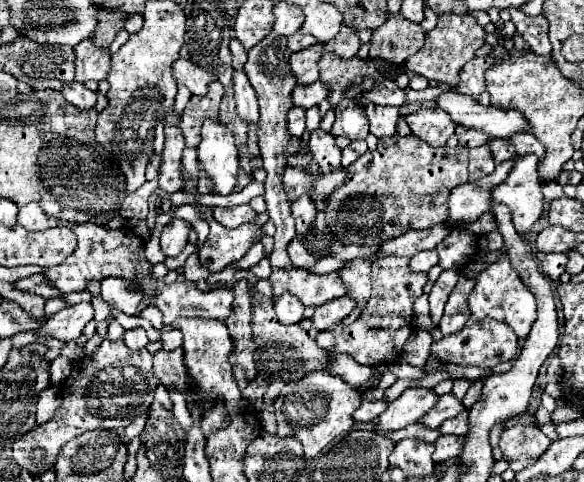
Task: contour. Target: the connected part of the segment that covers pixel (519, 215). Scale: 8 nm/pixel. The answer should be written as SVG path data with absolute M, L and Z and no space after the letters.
M535 154L517 158L515 170L509 178L491 192L493 204L505 204L511 208L513 224L519 234L529 232L543 214L545 198L541 192L543 182L537 174L537 164L539 158Z

